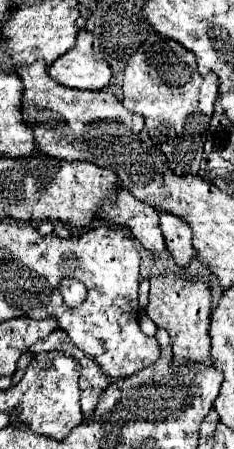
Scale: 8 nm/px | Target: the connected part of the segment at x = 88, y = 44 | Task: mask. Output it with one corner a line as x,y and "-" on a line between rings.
79,31
75,47
61,55
47,73
71,89
99,91
111,79
111,69
101,55
99,41
89,31

